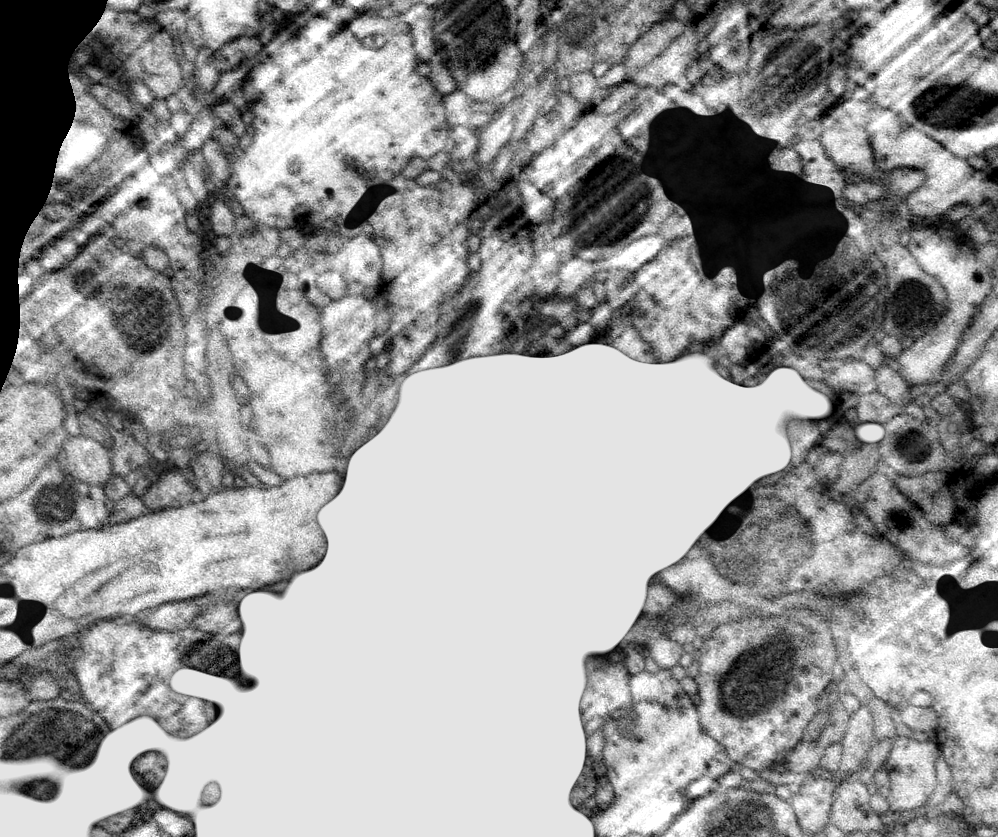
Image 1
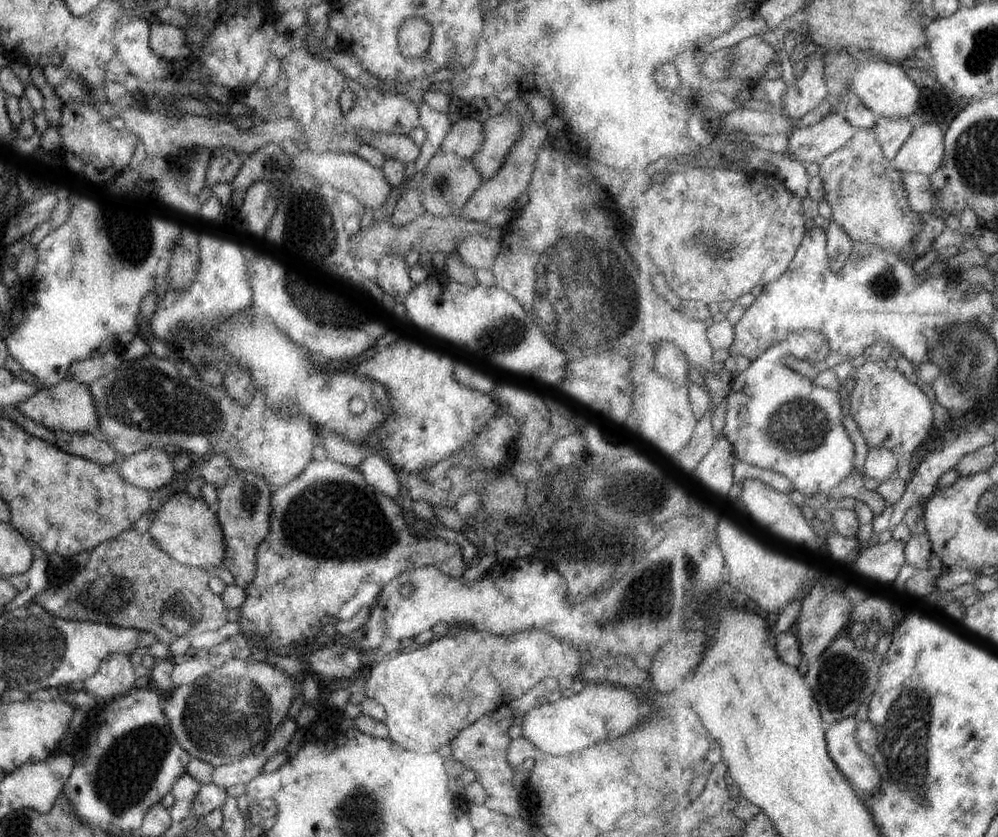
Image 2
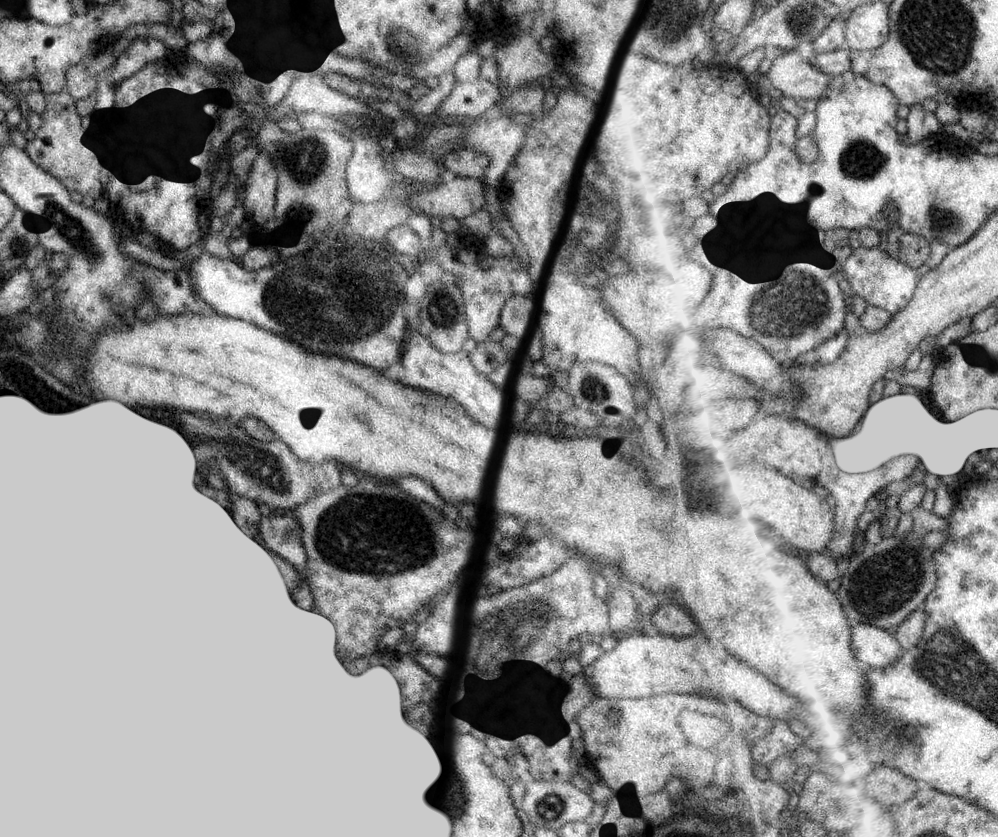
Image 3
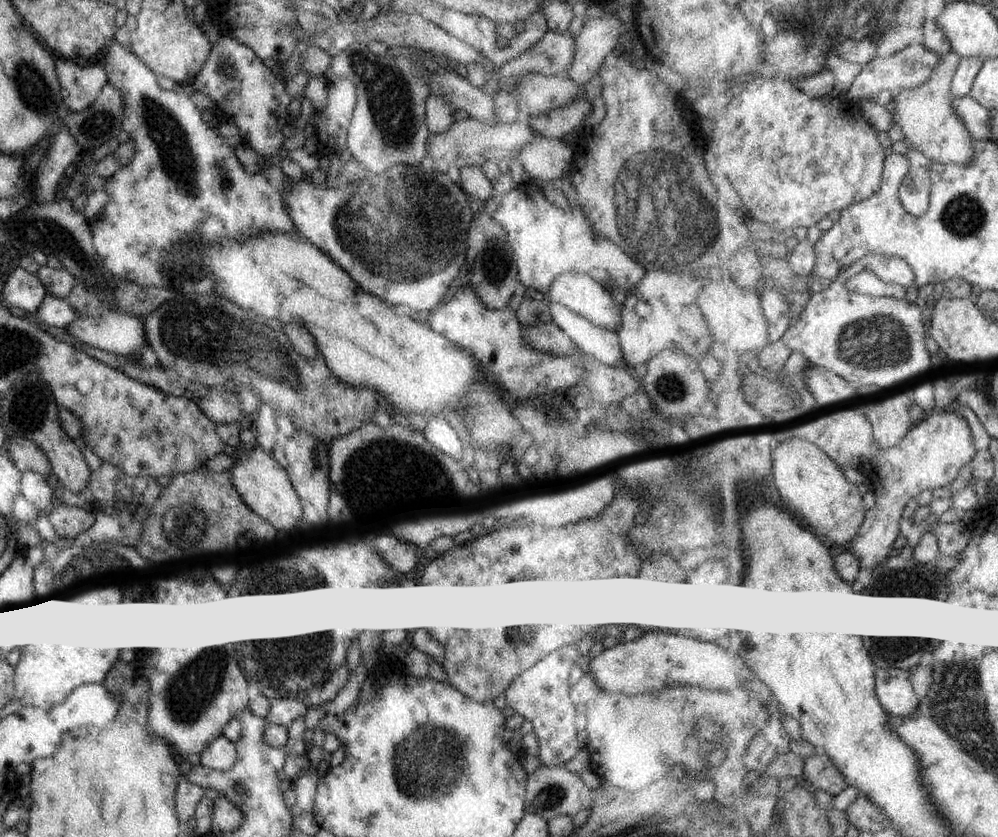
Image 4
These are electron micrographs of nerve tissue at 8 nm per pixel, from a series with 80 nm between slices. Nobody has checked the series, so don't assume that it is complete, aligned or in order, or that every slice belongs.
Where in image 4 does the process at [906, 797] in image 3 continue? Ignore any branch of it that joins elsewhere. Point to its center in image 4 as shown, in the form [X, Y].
[864, 813]

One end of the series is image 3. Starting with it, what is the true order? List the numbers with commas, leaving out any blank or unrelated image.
3, 4, 2, 1

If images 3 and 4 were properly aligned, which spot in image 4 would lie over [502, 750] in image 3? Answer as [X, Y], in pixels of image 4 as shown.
[520, 730]

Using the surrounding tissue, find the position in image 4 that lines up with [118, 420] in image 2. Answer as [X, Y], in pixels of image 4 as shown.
[181, 350]

